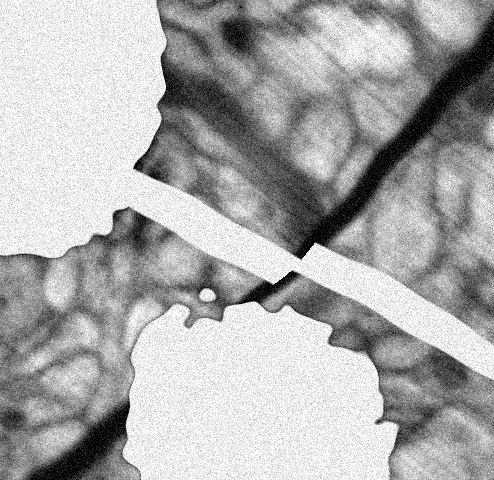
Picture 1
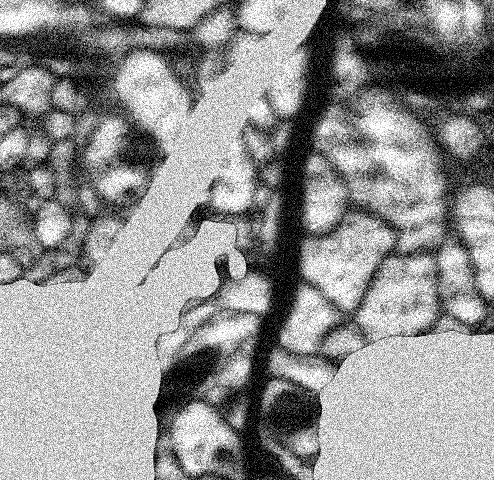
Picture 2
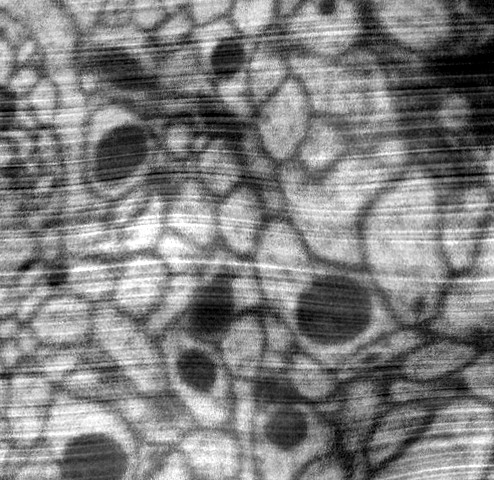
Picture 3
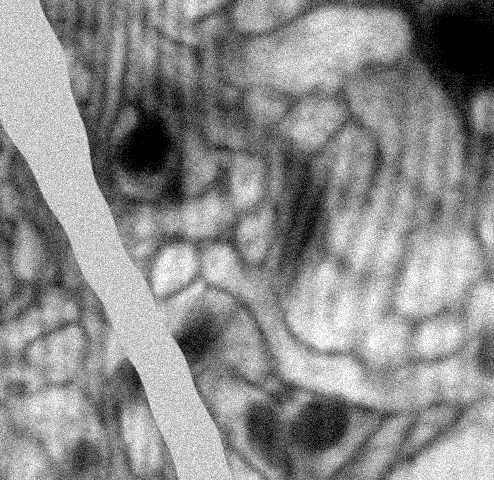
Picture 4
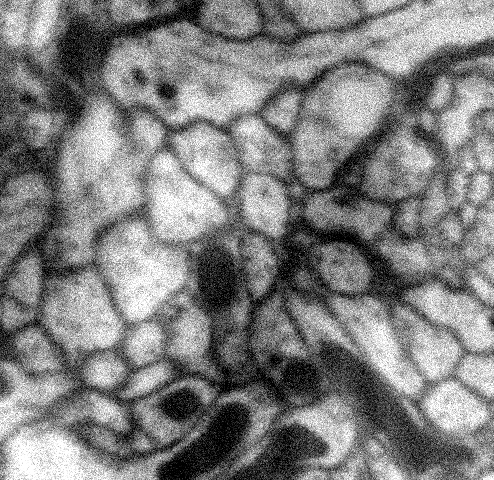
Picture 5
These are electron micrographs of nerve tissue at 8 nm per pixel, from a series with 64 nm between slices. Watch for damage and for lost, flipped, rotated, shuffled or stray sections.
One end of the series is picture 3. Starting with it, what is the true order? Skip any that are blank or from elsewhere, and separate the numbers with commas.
3, 1, 4, 2, 5

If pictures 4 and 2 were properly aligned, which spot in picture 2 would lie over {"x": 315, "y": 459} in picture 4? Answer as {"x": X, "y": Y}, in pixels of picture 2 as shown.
{"x": 282, "y": 445}

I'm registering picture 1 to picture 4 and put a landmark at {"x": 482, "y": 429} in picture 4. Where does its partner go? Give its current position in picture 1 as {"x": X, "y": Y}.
{"x": 450, "y": 434}

